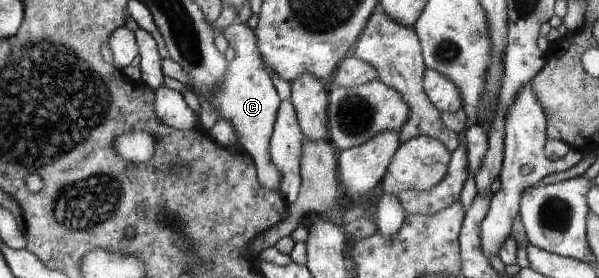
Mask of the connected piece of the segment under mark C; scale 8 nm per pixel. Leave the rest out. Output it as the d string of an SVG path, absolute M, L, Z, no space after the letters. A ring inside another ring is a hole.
M240 23L222 28L221 33L228 40L229 46L232 46L235 56L228 63L226 76L220 82L218 90L214 86L212 106L218 112L218 120L227 120L233 126L241 150L253 158L260 186L264 190L272 190L272 192L281 194L280 182L282 182L282 176L272 164L269 146L278 107L282 104L282 101L278 96L274 83L268 76L267 70L264 70L264 66L262 66L262 56L257 47L254 31L245 23Z

